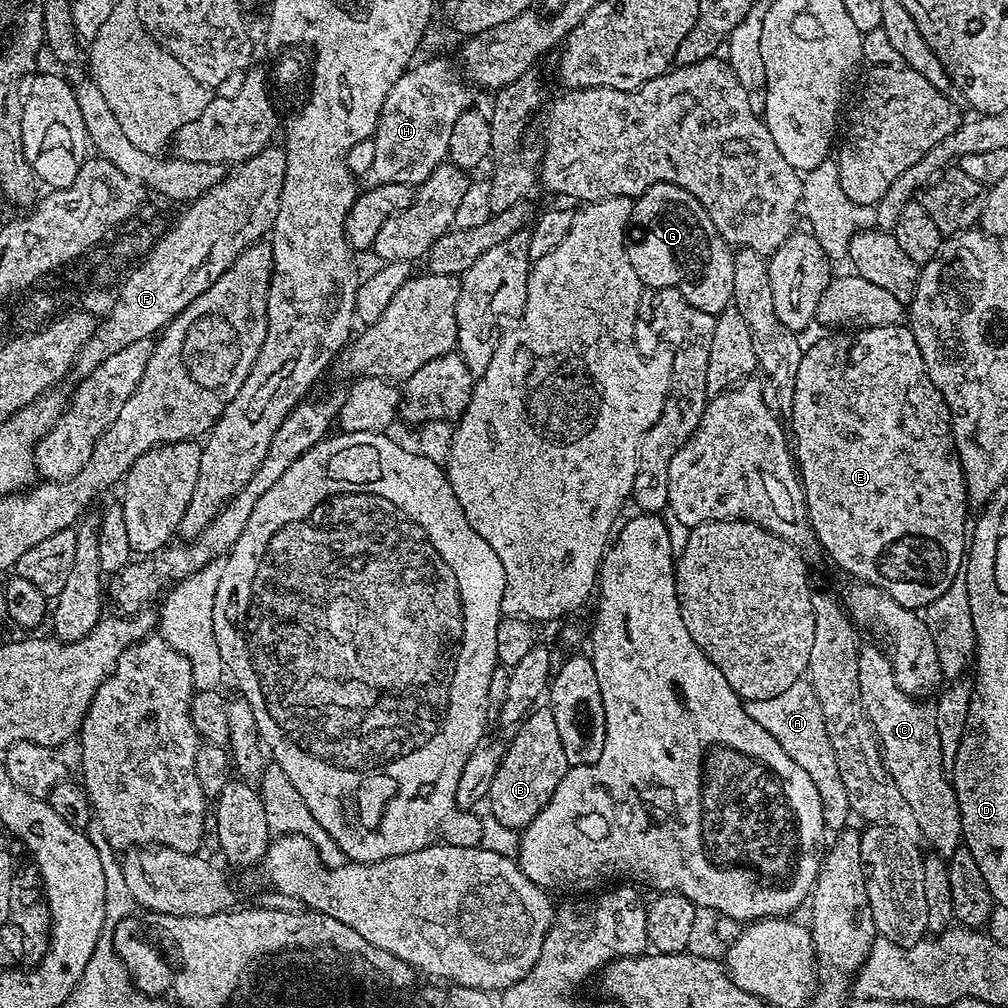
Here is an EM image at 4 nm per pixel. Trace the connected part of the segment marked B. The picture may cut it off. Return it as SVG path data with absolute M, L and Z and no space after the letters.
M540 706L529 712L524 723L511 733L508 749L503 749L497 774L486 797L486 804L492 807L490 816L502 825L513 829L526 826L550 802L561 772L552 760L565 761L562 754L562 738L558 738L558 725L554 722L551 707Z

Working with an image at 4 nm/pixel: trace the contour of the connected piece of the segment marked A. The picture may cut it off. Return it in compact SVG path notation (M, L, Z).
M801 678L794 682L794 686L790 686L790 690L774 698L749 700L744 709L746 714L754 718L754 722L758 722L762 730L769 732L778 742L778 746L782 746L782 750L786 750L786 754L790 754L790 758L794 758L794 762L798 762L798 766L802 766L802 770L810 776L810 782L814 782L824 807L825 829L832 834L841 831L850 820L846 786L842 786L838 762L834 762L834 746L830 746L826 722L822 718L822 710L818 706L811 679Z

